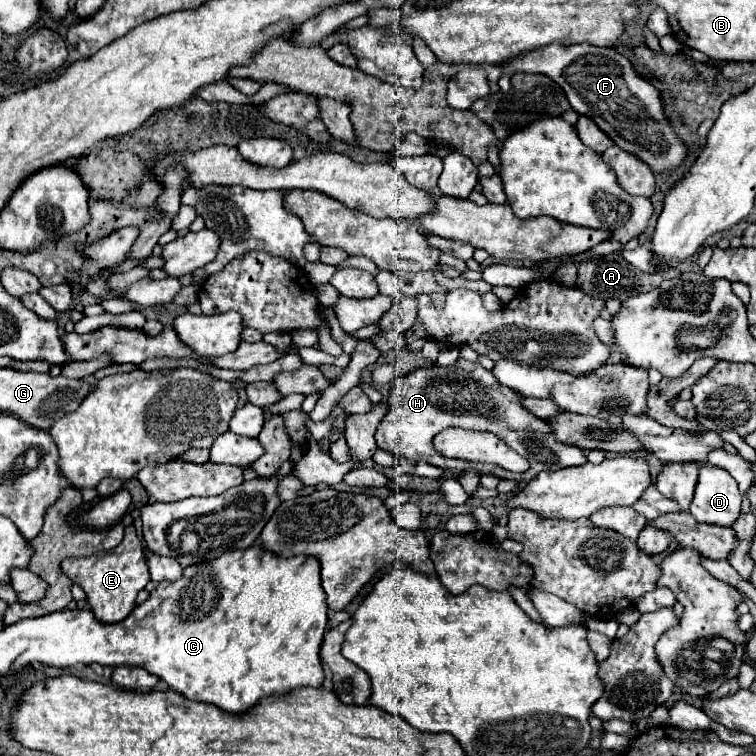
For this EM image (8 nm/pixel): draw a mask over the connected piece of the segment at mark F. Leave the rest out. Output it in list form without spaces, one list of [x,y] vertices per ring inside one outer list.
[[[552,43],[546,49],[526,53],[504,67],[504,73],[544,73],[554,79],[564,91],[578,115],[590,117],[620,149],[636,155],[650,165],[652,171],[670,171],[678,167],[686,155],[684,143],[672,133],[664,111],[660,93],[656,87],[646,83],[632,67],[632,63],[616,53],[612,47],[594,47],[590,43],[578,43],[564,49]]]

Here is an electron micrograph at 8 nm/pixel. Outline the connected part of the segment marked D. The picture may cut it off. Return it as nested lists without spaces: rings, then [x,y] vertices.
[[[702,463],[690,513],[698,523],[732,527],[740,517],[742,493],[734,477],[716,465]]]

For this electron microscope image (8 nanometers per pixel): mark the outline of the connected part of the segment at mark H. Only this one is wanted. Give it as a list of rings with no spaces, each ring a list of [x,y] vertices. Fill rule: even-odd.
[[[458,359],[450,367],[432,365],[424,369],[414,369],[408,375],[400,377],[392,387],[390,411],[384,415],[384,419],[376,429],[376,445],[382,451],[390,451],[394,459],[424,461],[440,469],[452,469],[456,473],[464,473],[464,471],[492,473],[500,479],[514,479],[518,483],[528,483],[532,477],[536,477],[540,471],[546,469],[556,471],[564,467],[582,465],[588,461],[582,449],[574,445],[558,443],[550,431],[550,425],[544,419],[538,419],[532,413],[528,413],[522,407],[520,399],[522,397],[516,391],[498,383],[498,379],[490,371],[486,371],[480,363]],[[452,425],[466,425],[468,429],[476,429],[476,431],[484,429],[496,433],[530,463],[530,469],[524,473],[510,473],[498,465],[482,465],[482,463],[470,463],[470,461],[448,459],[438,455],[434,451],[432,439],[436,433]]]

